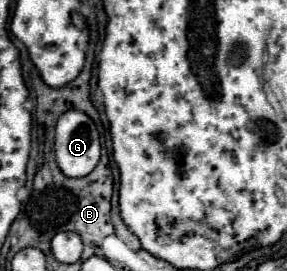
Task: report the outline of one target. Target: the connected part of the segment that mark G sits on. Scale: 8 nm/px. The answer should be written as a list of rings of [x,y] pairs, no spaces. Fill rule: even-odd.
[[[67,110],[57,120],[55,160],[63,174],[81,178],[93,172],[101,156],[99,132],[93,120],[79,110]]]

